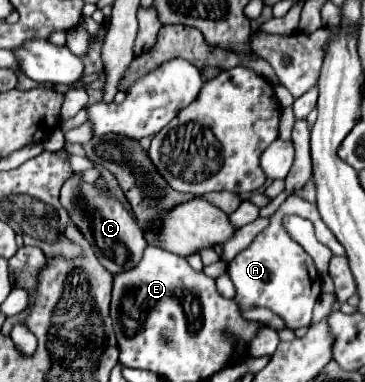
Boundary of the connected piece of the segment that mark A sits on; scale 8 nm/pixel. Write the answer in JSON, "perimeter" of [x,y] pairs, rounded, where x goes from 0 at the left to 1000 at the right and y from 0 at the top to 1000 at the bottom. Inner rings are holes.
{"perimeter":[[[805,505],[740,568],[740,589],[718,610],[707,610],[701,626],[625,688],[625,720],[647,751],[641,788],[647,788],[652,809],[668,814],[668,809],[729,804],[745,819],[767,825],[795,861],[849,851],[855,804],[860,804],[866,783],[877,777],[871,709],[855,699],[855,673],[833,652],[822,652],[822,641],[789,615],[789,605],[773,589],[773,568],[805,563],[805,558],[860,579],[866,620],[877,620],[877,636],[904,647],[915,668],[942,668],[937,636],[926,626],[915,626],[910,605],[888,589],[888,579],[871,563],[866,537]]]}

